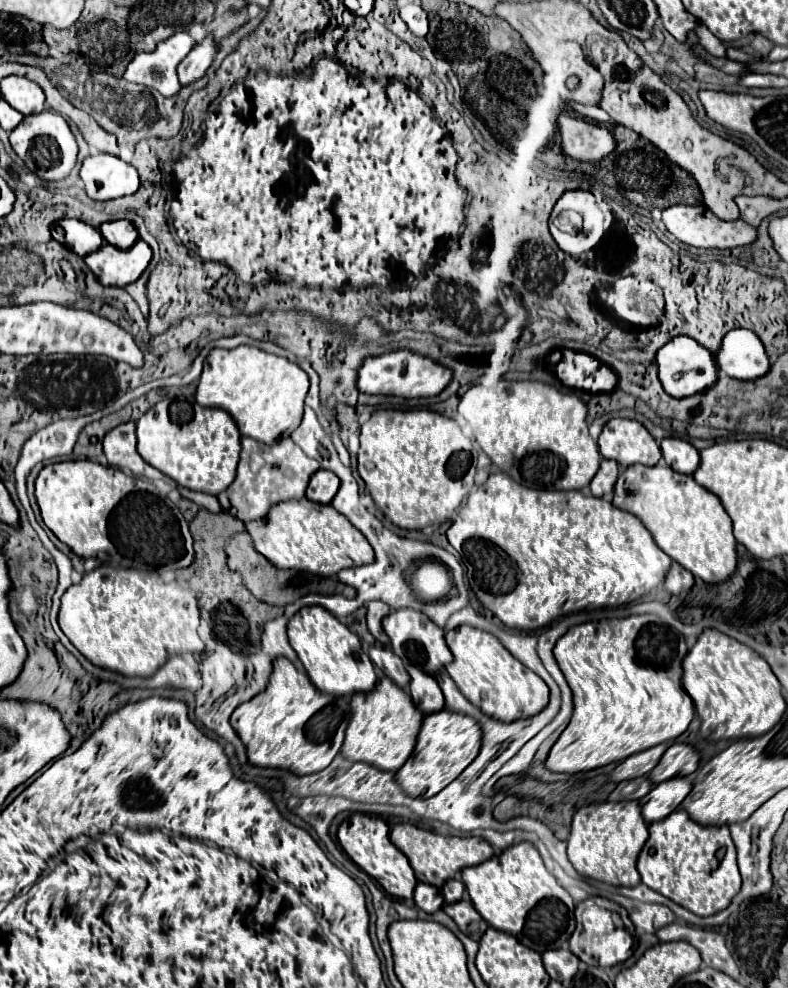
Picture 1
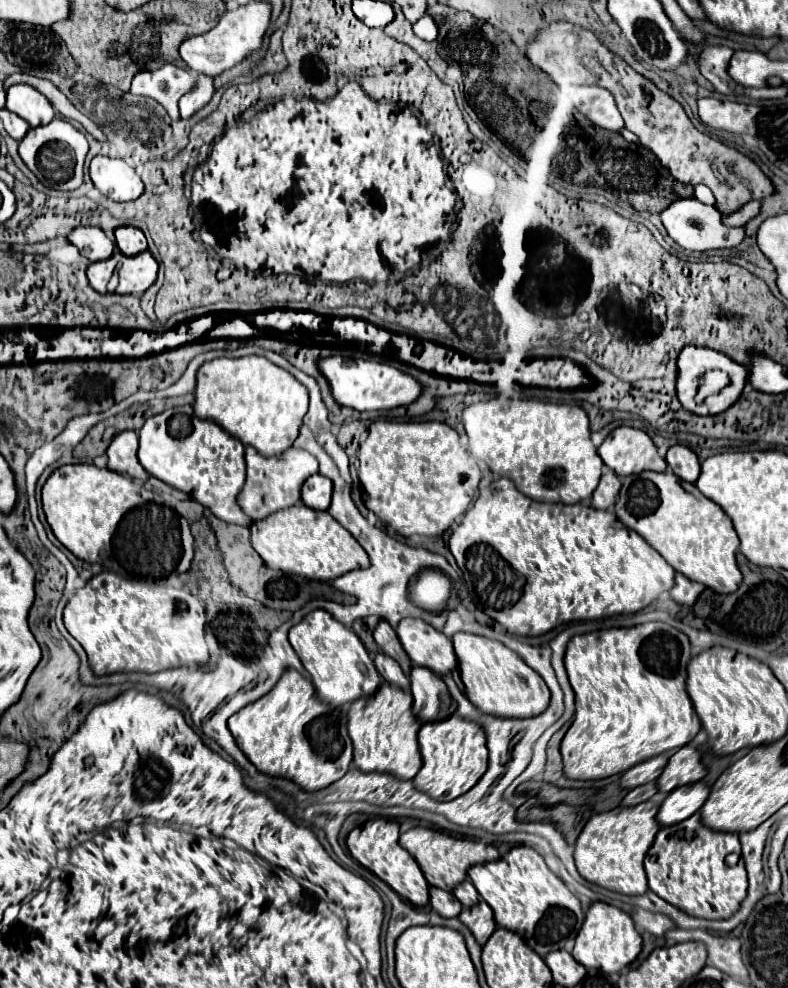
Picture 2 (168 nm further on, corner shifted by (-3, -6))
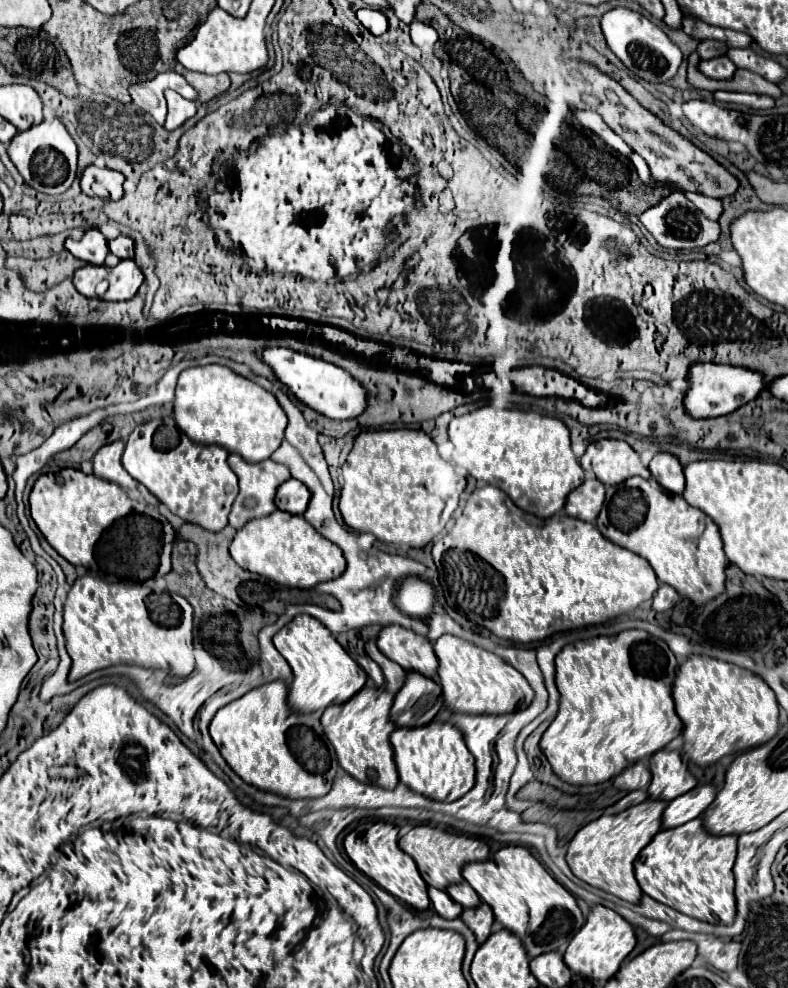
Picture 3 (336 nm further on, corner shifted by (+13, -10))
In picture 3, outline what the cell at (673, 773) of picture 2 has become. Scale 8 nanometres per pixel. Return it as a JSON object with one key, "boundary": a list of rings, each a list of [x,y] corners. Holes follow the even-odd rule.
{"boundary":[[[660,749],[650,759],[650,771],[652,771],[652,783],[648,787],[650,799],[672,801],[674,797],[690,791],[696,785],[696,779],[690,775],[688,767],[680,757],[680,751]]]}

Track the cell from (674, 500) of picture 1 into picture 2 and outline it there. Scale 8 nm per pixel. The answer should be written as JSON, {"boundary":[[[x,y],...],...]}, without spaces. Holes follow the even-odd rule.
{"boundary":[[[670,469],[664,473],[644,471],[622,479],[622,489],[614,505],[616,517],[632,531],[640,533],[676,571],[698,581],[716,593],[736,591],[742,573],[736,565],[738,535],[730,517],[714,501],[706,499],[696,485],[684,483]]]}

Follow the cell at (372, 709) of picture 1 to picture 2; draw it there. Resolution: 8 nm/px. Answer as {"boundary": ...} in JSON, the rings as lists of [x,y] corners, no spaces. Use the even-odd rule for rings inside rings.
{"boundary":[[[382,683],[370,697],[356,699],[348,711],[348,735],[354,745],[354,765],[360,771],[392,773],[398,779],[412,779],[420,767],[418,751],[418,729],[420,721],[412,717],[412,695],[404,693],[390,683]]]}

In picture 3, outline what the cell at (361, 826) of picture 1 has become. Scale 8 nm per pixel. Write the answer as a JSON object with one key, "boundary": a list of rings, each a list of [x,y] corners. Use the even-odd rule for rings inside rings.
{"boundary":[[[376,821],[376,823],[362,823],[356,829],[352,829],[344,837],[344,851],[350,857],[350,861],[370,879],[374,879],[380,887],[388,889],[390,895],[400,899],[402,903],[414,907],[414,909],[426,909],[428,907],[428,895],[426,885],[416,869],[416,863],[412,857],[408,857],[404,851],[398,849],[398,827],[392,823]]]}

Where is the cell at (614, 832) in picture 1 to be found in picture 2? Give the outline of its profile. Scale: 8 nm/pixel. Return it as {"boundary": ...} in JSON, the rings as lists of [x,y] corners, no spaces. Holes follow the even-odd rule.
{"boundary":[[[650,799],[634,807],[616,807],[612,811],[592,815],[576,841],[574,861],[580,875],[586,881],[616,893],[644,895],[648,891],[644,857],[660,831],[660,823],[656,821],[658,809],[660,801]]]}

